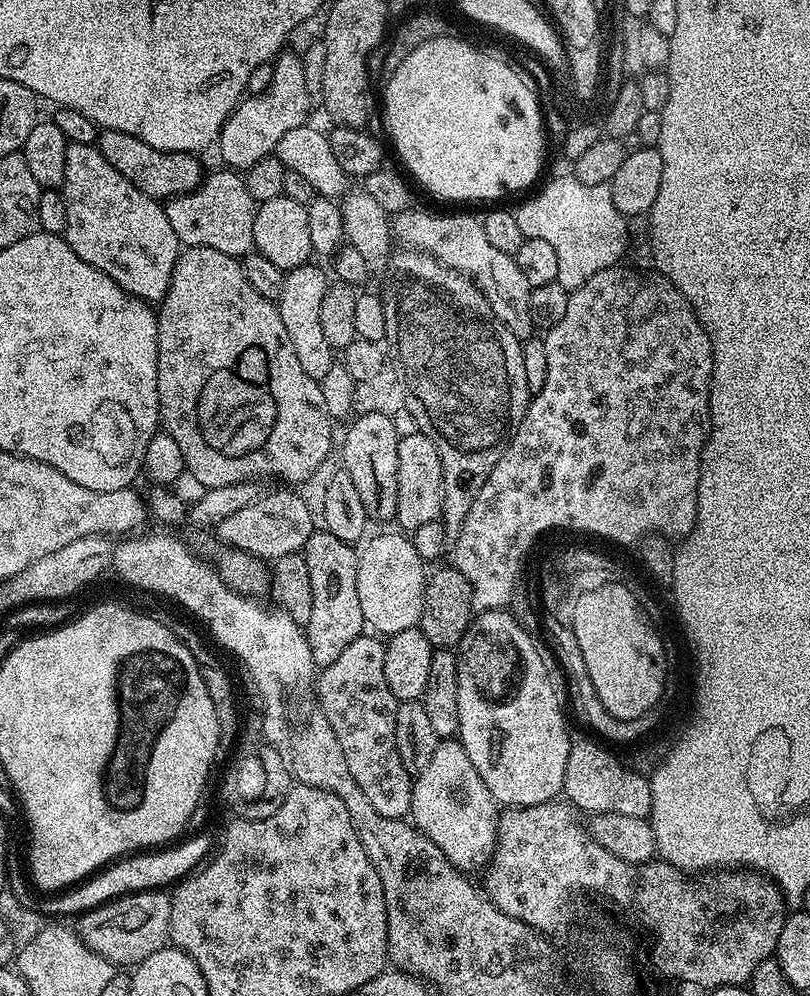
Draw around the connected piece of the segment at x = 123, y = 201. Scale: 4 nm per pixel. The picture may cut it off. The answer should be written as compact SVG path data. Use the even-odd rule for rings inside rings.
M69 144L62 191L66 202L66 230L63 237L70 250L74 250L82 262L102 270L102 274L118 282L118 286L122 286L129 296L145 302L163 300L174 274L176 260L182 251L178 234L174 234L166 219L164 204L152 196L142 194L142 190L138 190L130 178L122 178L122 174L118 174L118 170L114 170L114 166L102 158L96 144Z

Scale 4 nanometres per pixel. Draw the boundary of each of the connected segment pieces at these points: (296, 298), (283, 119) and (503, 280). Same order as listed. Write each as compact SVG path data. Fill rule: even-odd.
M309 262L285 271L282 294L278 301L282 326L286 326L286 334L290 334L294 354L298 354L302 370L306 370L306 374L310 374L310 378L315 380L326 378L334 362L334 349L328 345L326 337L322 334L322 298L326 298L329 286L330 276L328 280L327 274L315 262Z
M289 50L279 53L271 61L272 77L267 92L260 95L249 95L241 99L236 109L228 115L228 121L220 128L218 145L220 156L227 167L232 170L246 170L258 162L258 158L266 158L275 153L278 142L290 130L309 123L308 115L312 112L314 97L306 90L306 70L303 59Z
M409 210L391 217L391 235L401 240L408 250L425 253L454 272L467 276L484 296L488 307L515 336L533 335L532 319L528 314L532 287L518 270L515 255L497 250L486 239L486 230L479 219L472 216L431 216L428 212Z

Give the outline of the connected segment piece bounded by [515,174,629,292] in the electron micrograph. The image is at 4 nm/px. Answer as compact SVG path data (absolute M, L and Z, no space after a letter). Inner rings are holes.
M565 174L552 179L515 209L525 239L541 238L553 246L558 259L557 283L569 292L600 269L615 267L628 242L629 221L614 206L611 185L591 186Z

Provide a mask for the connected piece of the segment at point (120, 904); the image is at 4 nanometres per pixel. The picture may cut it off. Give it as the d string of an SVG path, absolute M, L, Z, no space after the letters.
M164 890L134 892L118 896L101 904L79 917L78 931L84 944L90 946L111 964L135 966L141 964L150 954L169 943L171 895Z

